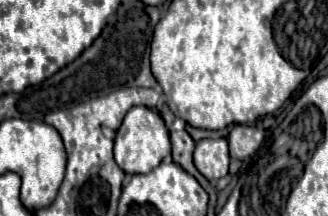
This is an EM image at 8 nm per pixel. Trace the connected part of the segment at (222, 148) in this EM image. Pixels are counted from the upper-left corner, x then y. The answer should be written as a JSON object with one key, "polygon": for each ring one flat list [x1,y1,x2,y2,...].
{"polygon":[[206,138,196,144,194,164,208,180,218,180,218,178,226,176,228,162,230,162,230,156,228,156,226,138,218,138,218,140]]}

